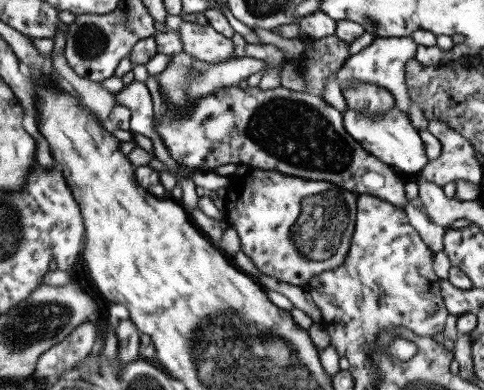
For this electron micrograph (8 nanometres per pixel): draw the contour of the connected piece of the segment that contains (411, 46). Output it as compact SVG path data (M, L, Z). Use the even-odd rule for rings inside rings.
M410 36L401 38L374 37L368 46L365 46L356 54L349 55L349 58L337 70L337 86L339 86L339 90L341 90L341 85L345 85L345 80L363 81L385 87L393 95L395 107L407 115L409 96L404 83L404 68L409 59L415 56L416 48L417 44L413 42Z

